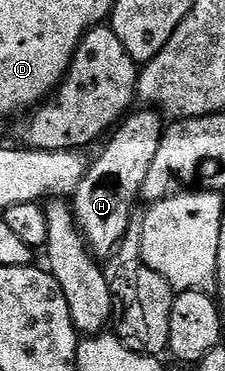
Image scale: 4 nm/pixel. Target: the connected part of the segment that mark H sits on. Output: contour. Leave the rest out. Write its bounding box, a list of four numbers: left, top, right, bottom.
[71,107,166,259]

